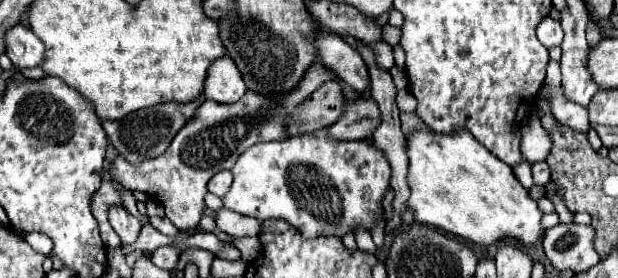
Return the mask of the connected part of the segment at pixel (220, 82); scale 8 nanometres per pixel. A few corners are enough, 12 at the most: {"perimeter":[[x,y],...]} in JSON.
{"perimeter":[[231,57],[217,59],[203,95],[235,103],[247,87]]}

